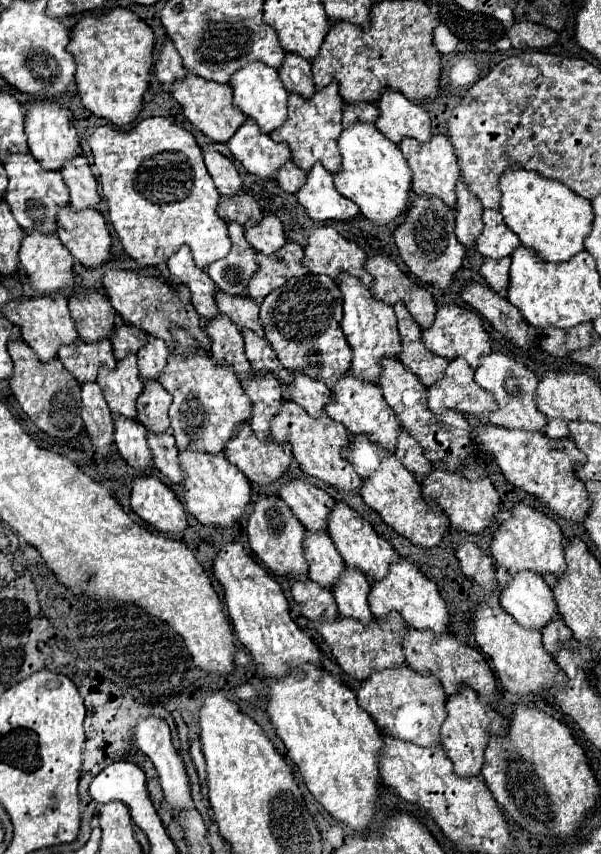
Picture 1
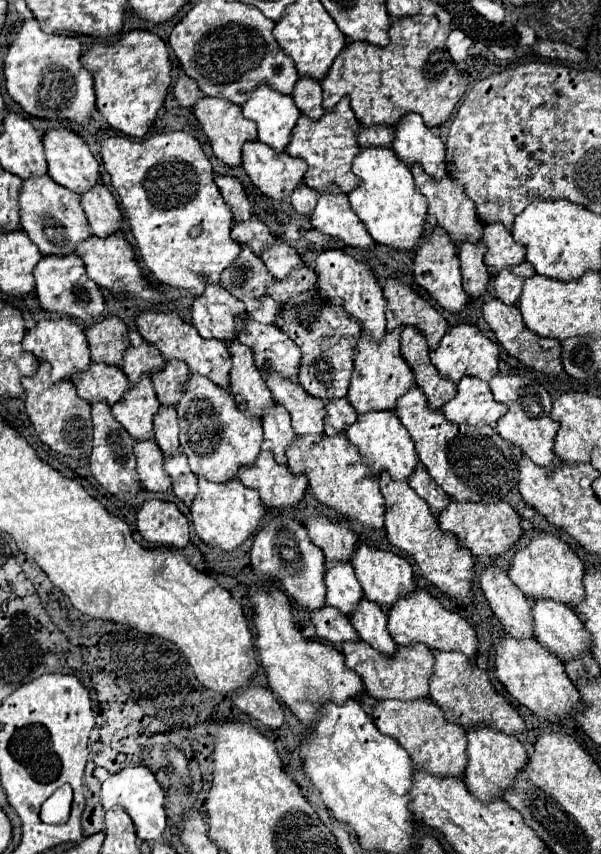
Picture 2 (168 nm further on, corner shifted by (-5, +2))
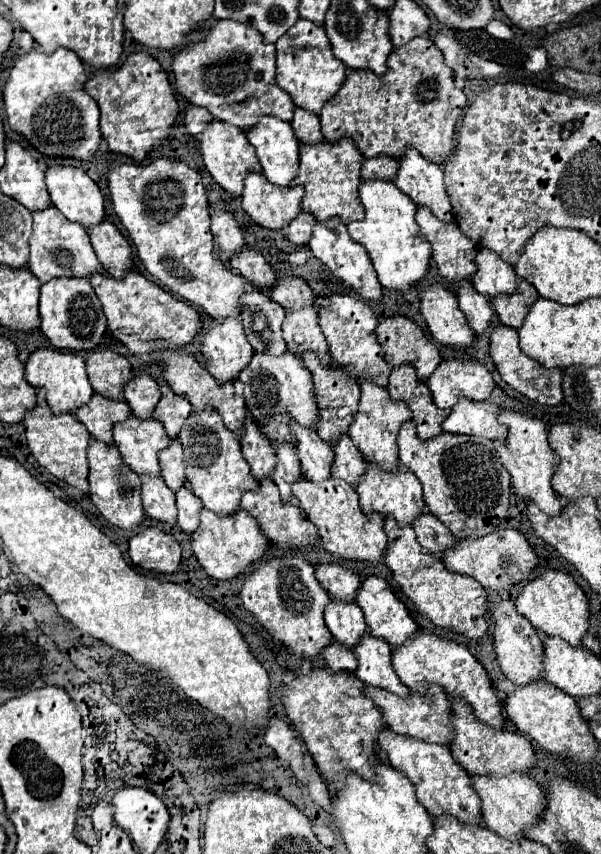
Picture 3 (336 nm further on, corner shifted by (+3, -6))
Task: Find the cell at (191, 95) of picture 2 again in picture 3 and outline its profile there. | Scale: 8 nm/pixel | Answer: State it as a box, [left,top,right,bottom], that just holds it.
[184,106,214,136]

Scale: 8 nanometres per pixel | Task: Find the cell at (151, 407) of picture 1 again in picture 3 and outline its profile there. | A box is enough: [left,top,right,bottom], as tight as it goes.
[158,440,186,492]

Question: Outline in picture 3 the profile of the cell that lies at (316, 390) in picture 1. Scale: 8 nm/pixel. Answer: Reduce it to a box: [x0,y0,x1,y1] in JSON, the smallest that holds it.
[332,434,366,486]

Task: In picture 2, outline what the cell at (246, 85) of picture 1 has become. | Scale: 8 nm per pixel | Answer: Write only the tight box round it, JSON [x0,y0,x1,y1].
[242,84,300,152]

